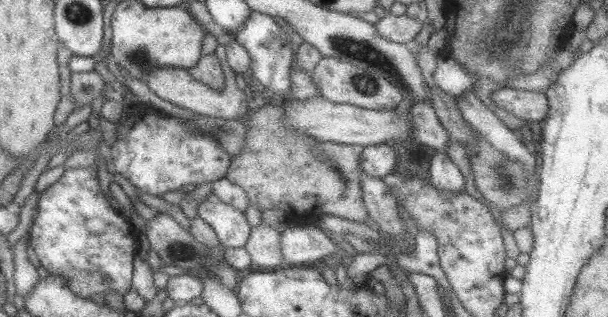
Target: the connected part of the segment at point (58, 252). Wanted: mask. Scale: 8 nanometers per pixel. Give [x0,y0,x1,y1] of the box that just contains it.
[30,163,136,300]

